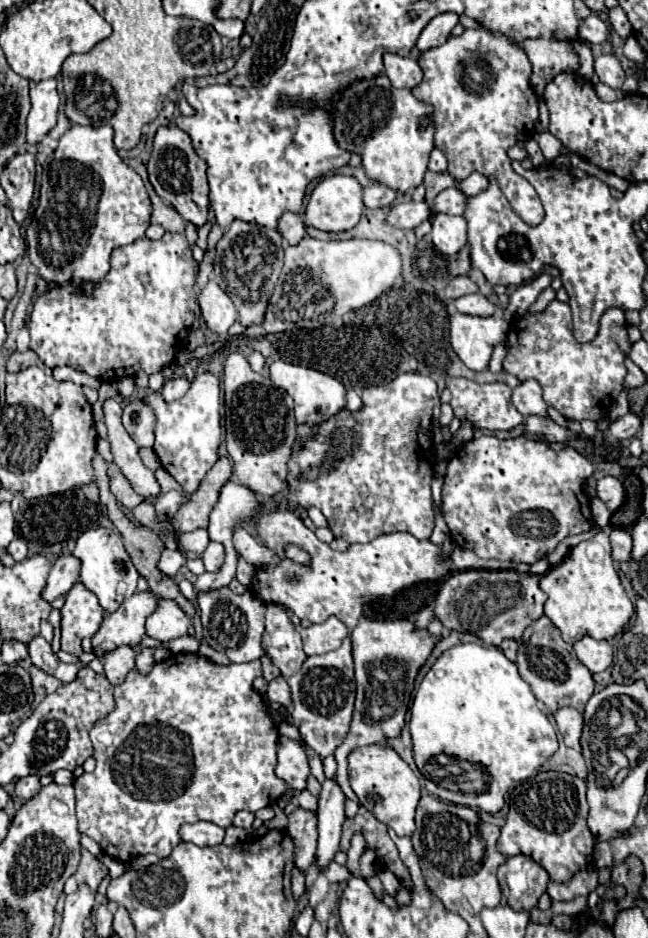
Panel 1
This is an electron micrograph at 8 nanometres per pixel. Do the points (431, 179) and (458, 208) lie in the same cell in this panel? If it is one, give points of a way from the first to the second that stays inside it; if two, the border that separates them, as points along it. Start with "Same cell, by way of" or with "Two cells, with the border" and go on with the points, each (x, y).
Two cells, with the border (431, 204), (431, 202), (434, 202), (434, 199), (442, 191), (445, 191), (450, 187), (456, 186)

